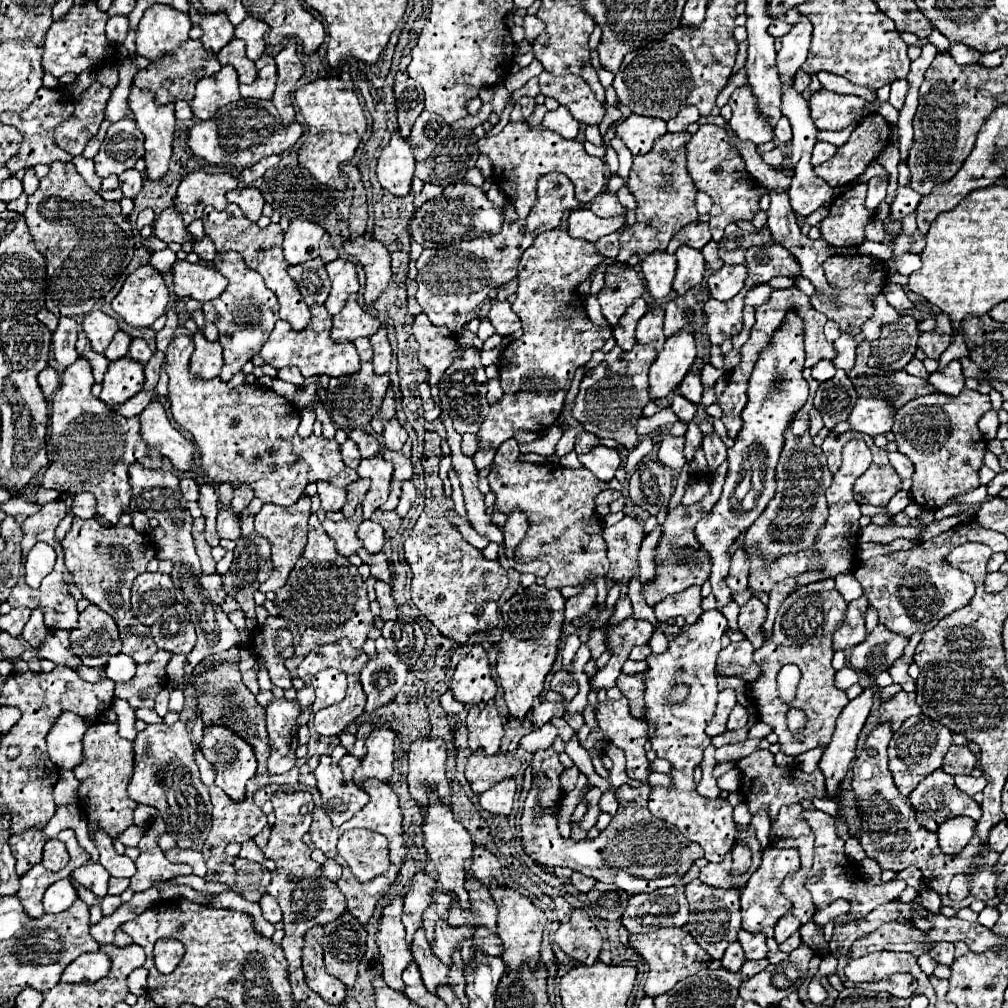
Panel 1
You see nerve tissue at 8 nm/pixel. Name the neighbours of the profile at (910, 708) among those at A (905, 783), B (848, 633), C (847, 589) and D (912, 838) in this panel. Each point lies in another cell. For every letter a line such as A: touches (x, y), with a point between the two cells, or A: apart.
A: touches (905, 720)
B: apart
C: apart
D: touches (888, 722)

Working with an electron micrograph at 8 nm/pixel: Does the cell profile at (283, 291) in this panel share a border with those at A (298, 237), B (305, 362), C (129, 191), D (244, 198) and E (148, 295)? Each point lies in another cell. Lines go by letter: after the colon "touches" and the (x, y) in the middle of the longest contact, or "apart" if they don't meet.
A: touches (282, 250)
B: touches (300, 329)
C: apart
D: touches (242, 211)
E: apart

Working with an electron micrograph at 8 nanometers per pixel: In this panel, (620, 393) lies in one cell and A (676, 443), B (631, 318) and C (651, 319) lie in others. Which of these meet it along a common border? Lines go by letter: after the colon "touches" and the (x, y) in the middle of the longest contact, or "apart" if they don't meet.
A: apart
B: touches (624, 349)
C: touches (648, 344)

